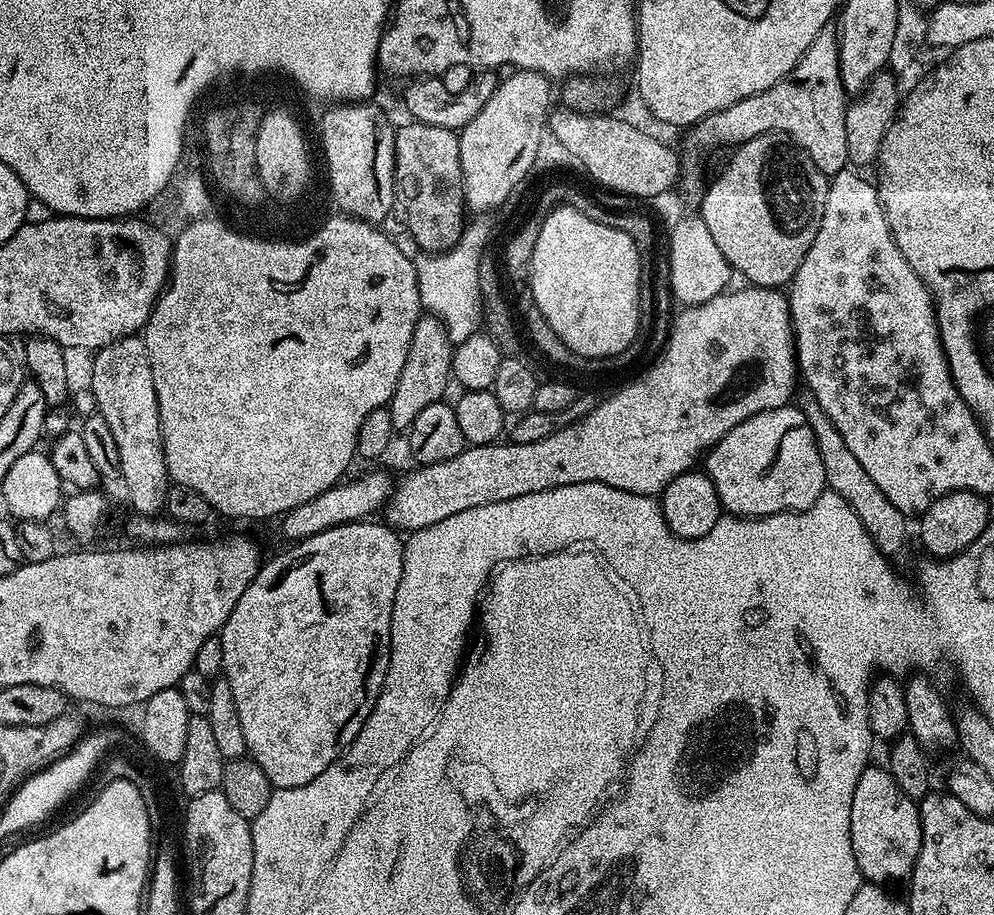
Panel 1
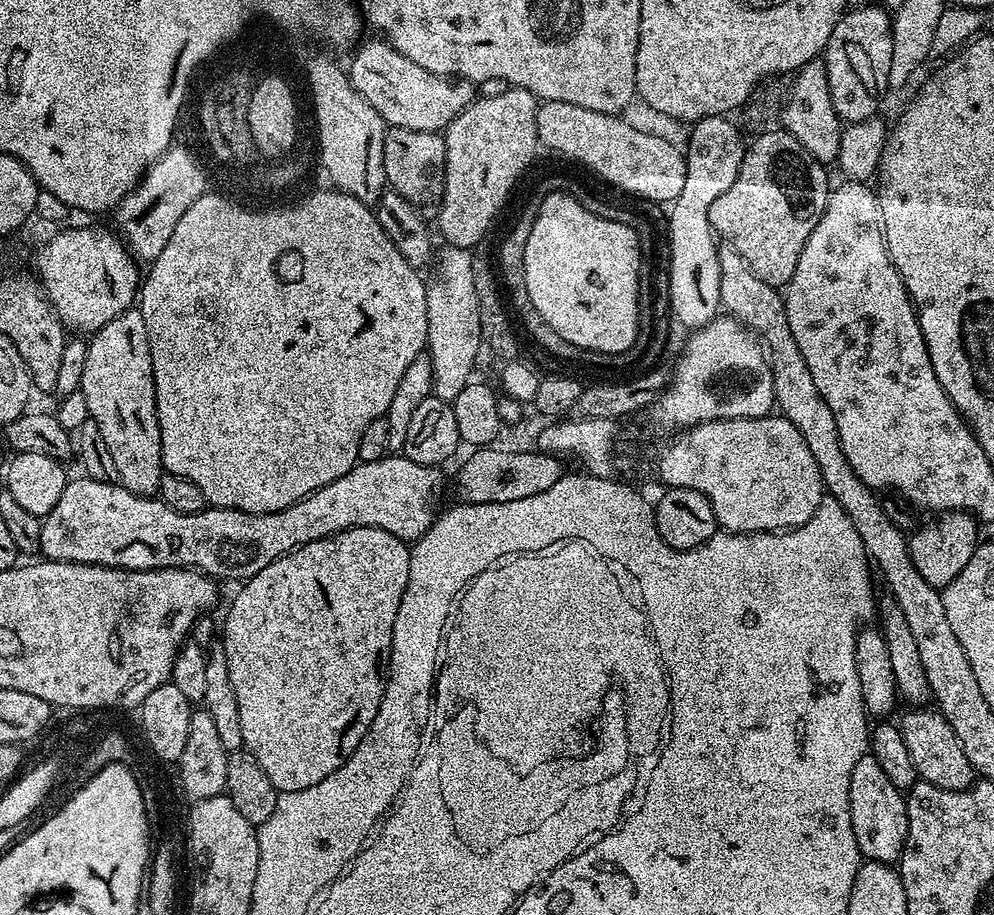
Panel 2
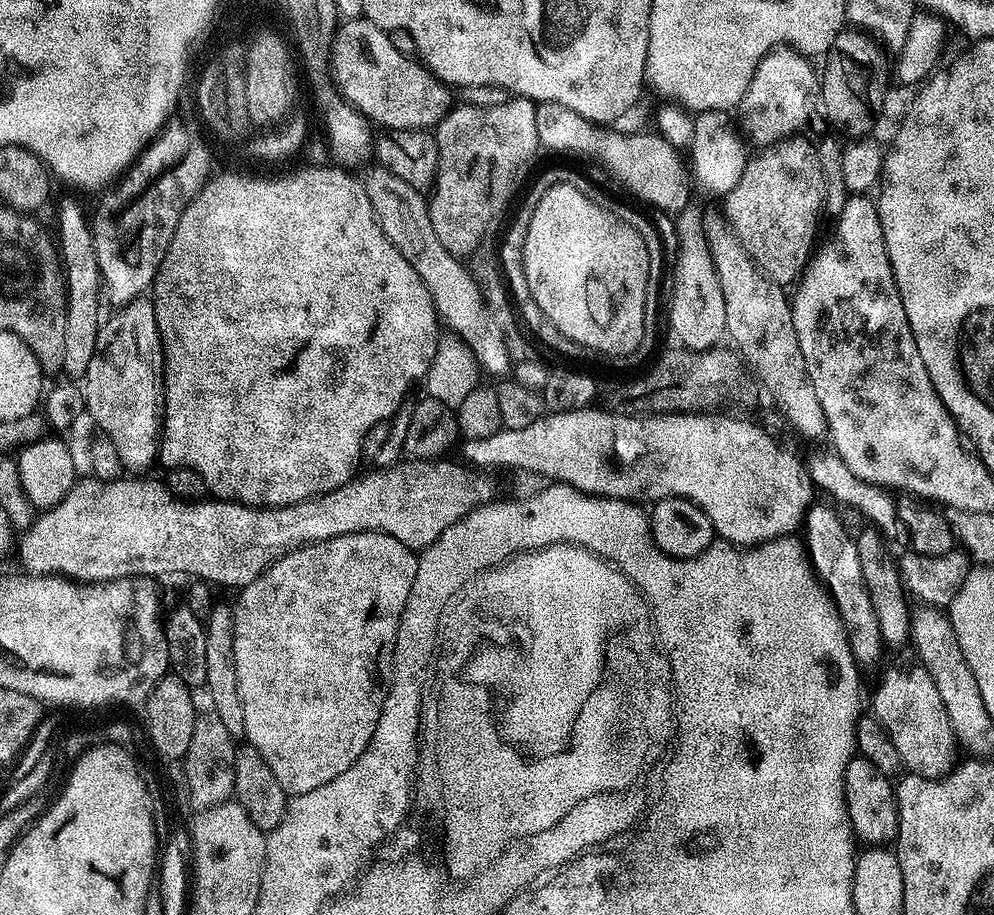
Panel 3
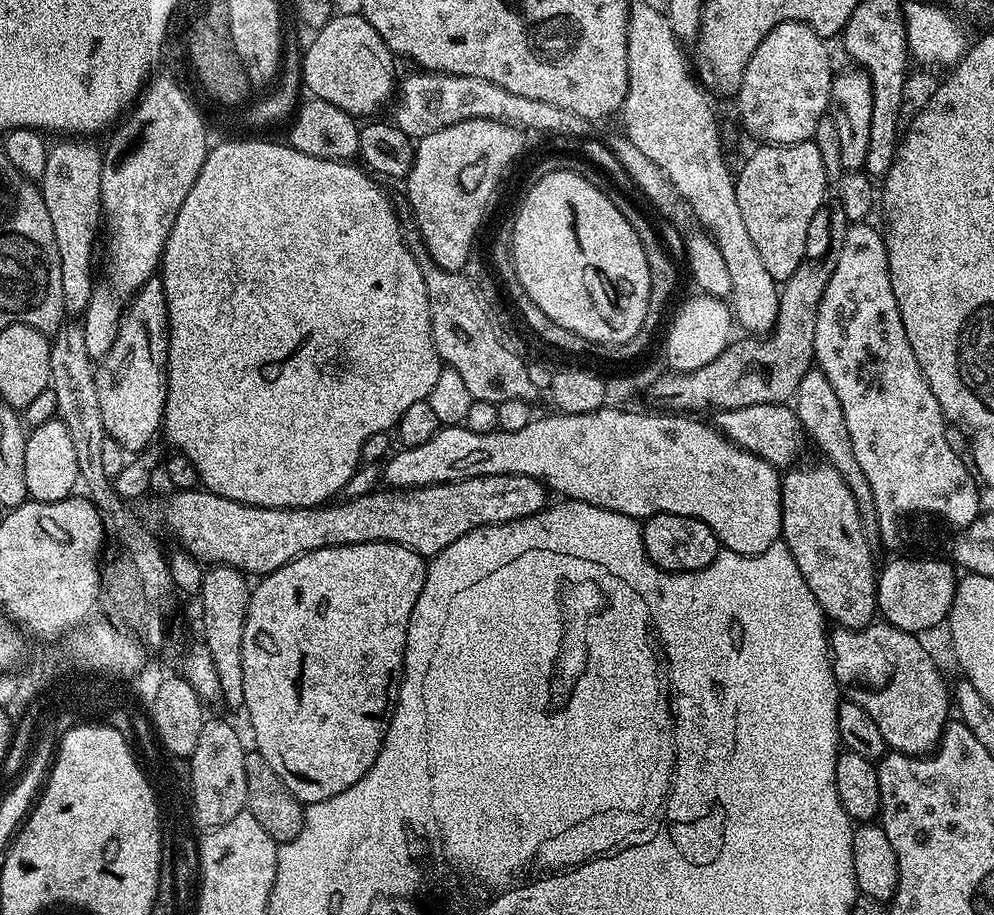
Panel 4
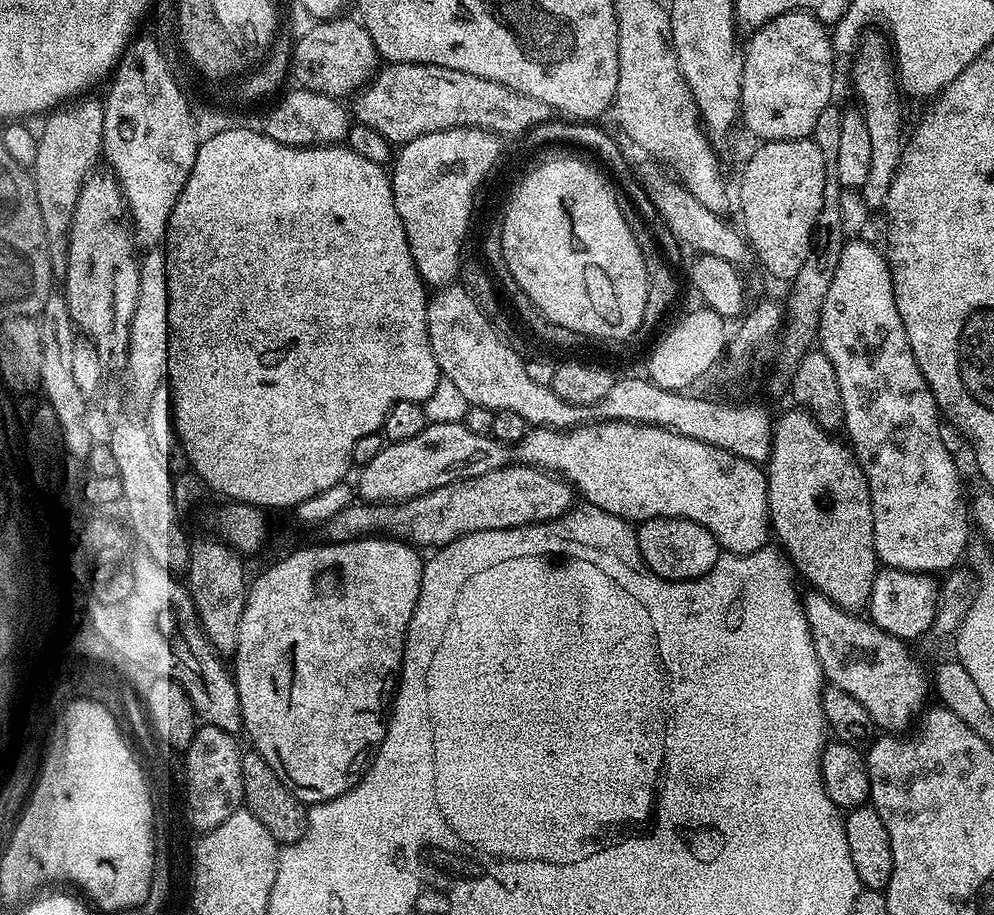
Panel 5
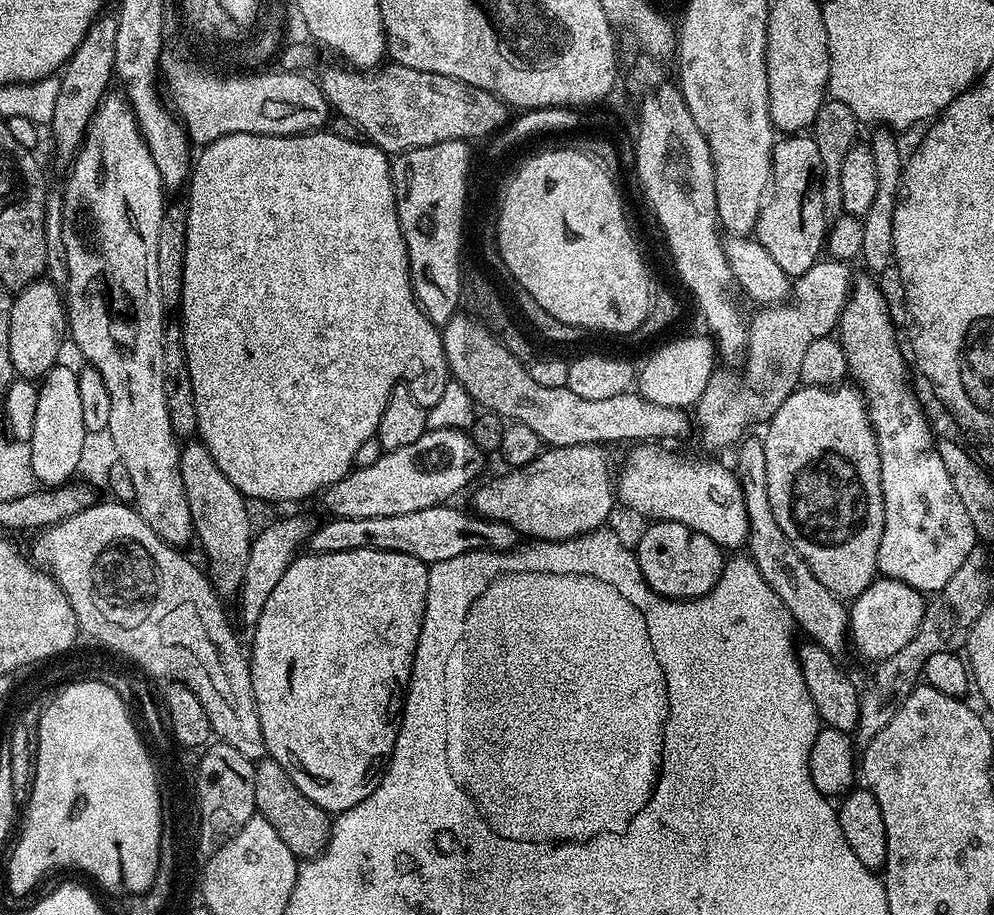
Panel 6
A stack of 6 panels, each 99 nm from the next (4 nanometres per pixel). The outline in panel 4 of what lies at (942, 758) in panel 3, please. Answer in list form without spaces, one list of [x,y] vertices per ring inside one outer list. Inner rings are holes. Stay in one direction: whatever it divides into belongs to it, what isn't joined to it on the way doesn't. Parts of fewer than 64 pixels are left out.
[[[873,622],[865,628],[837,627],[830,636],[830,655],[832,657],[832,674],[836,678],[841,693],[847,699],[853,700],[858,706],[862,706],[866,710],[866,714],[870,714],[870,718],[874,718],[878,730],[882,730],[885,745],[893,752],[905,752],[908,756],[926,756],[935,752],[936,745],[940,743],[940,738],[944,735],[944,728],[950,722],[950,684],[944,681],[944,676],[940,673],[935,658],[916,640],[919,639],[913,633],[898,630],[887,622]]]

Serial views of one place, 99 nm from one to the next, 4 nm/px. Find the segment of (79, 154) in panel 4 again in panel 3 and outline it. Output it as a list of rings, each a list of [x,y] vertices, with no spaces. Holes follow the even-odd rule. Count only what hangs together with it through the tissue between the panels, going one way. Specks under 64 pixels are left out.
[[[72,196],[66,197],[56,208],[56,232],[60,262],[64,273],[64,286],[68,297],[66,302],[66,358],[62,372],[63,375],[68,375],[65,376],[68,378],[82,378],[90,366],[90,358],[94,358],[94,350],[100,333],[102,283],[89,213],[84,213],[83,206]]]

